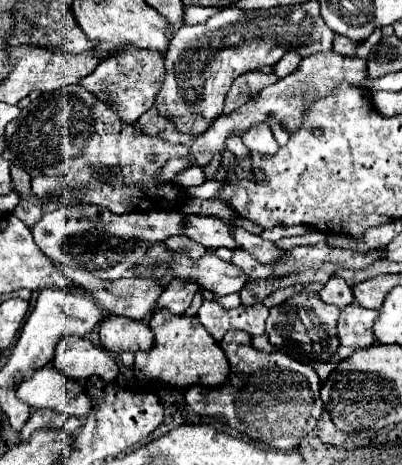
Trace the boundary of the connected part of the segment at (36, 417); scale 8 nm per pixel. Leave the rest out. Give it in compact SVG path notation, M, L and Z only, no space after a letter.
M40 409L40 411L34 411L30 415L30 421L24 425L22 433L20 433L20 439L26 441L34 431L38 429L56 429L56 427L64 427L64 421L66 417L62 417L60 413L56 411L50 411L50 409Z

